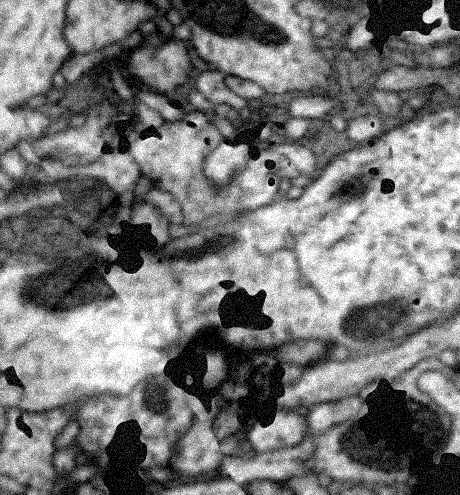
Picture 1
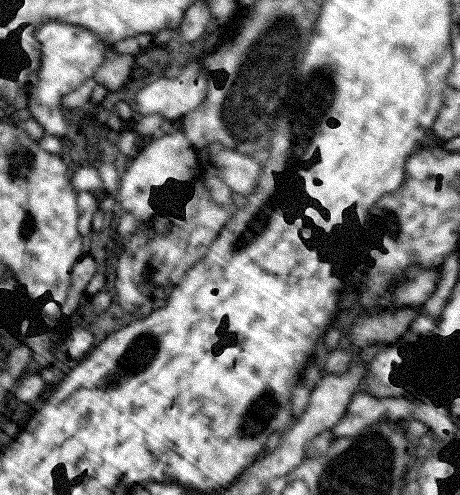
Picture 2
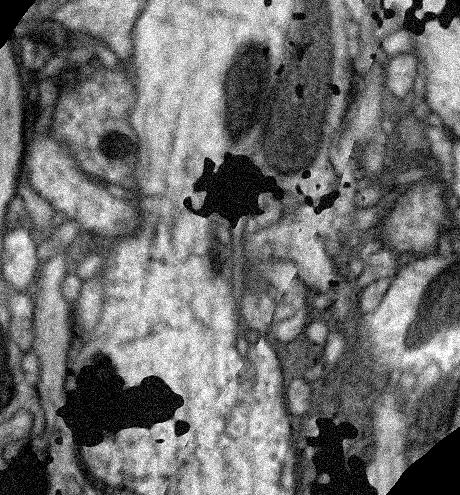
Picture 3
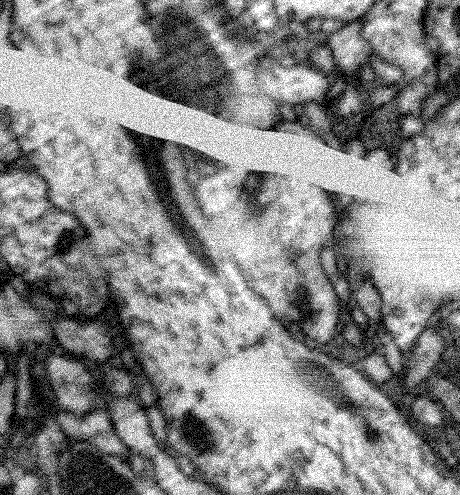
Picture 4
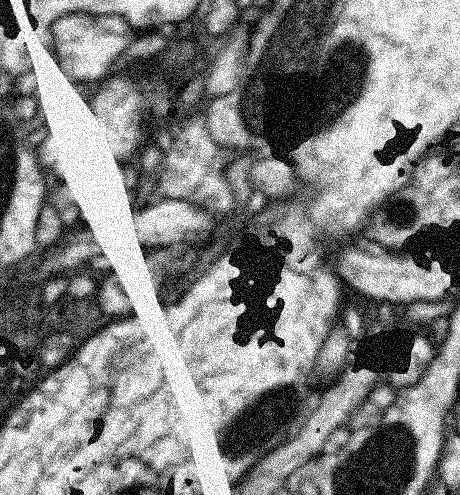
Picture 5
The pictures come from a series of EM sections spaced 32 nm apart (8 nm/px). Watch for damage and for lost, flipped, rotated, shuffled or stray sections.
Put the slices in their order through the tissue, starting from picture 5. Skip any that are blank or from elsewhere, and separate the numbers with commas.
5, 3, 1, 2, 4

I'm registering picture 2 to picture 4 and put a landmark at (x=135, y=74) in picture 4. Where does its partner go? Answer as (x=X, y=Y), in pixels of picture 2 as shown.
(x=326, y=91)

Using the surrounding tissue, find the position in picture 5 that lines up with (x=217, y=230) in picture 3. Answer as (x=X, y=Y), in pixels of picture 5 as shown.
(x=272, y=218)

